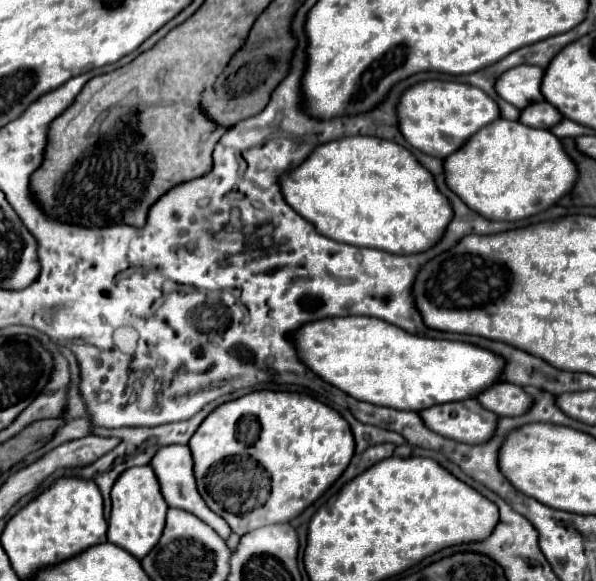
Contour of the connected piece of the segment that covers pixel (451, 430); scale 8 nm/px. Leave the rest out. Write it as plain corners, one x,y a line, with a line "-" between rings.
477,399
437,405
419,415
431,431
461,443
485,443
485,439
493,435
493,427
497,427
499,419
493,411
485,411

